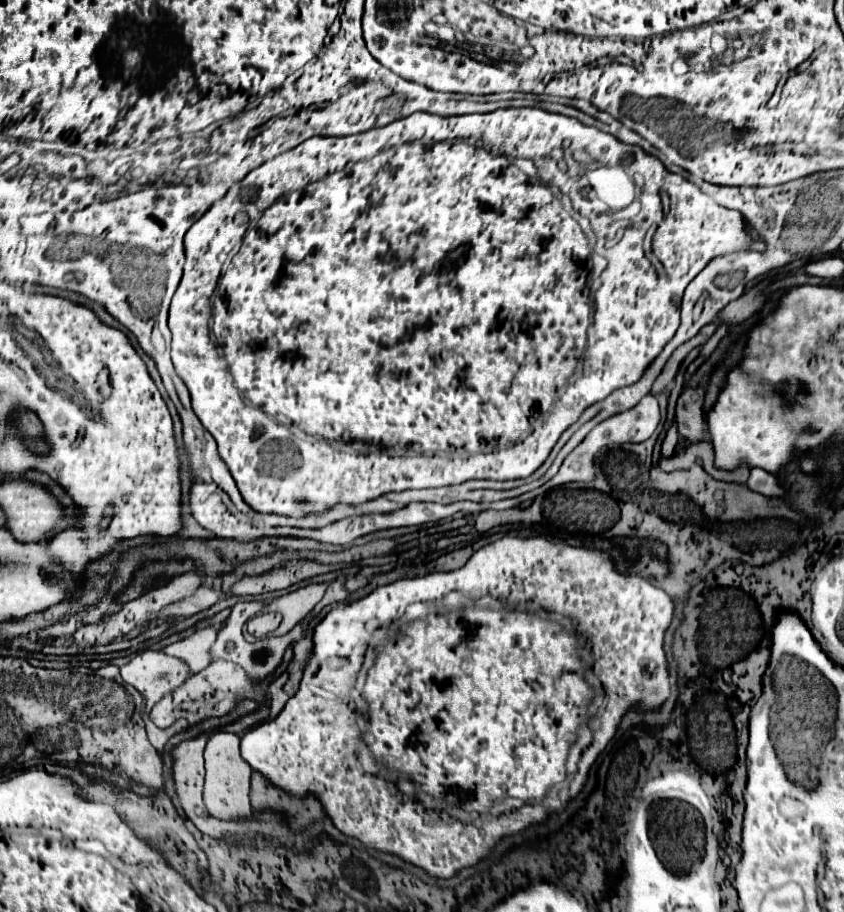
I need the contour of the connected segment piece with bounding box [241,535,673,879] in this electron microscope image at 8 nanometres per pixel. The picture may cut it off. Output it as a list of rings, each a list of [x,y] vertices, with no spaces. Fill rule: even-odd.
[[[506,535],[506,536],[504,536],[504,537],[503,537],[503,538],[502,538],[502,539],[499,539],[499,541],[495,541],[495,543],[491,543],[491,545],[489,545],[489,547],[497,547],[497,549],[491,549],[491,551],[485,551],[485,549],[479,549],[479,551],[477,551],[477,553],[473,553],[473,557],[471,557],[471,559],[469,559],[469,561],[467,561],[467,565],[465,565],[465,567],[461,567],[461,569],[457,569],[457,571],[447,571],[447,573],[439,573],[439,571],[435,571],[435,573],[429,573],[429,575],[423,575],[423,577],[413,577],[413,579],[399,579],[399,581],[395,581],[395,583],[391,583],[391,585],[385,585],[385,587],[377,587],[377,589],[375,589],[375,591],[373,591],[373,593],[371,593],[371,595],[367,595],[367,597],[363,597],[363,599],[359,599],[359,601],[355,601],[355,603],[351,603],[351,605],[343,605],[343,607],[339,607],[339,609],[333,609],[333,611],[331,611],[331,613],[327,613],[327,615],[325,615],[325,619],[323,619],[323,621],[321,621],[321,623],[319,623],[319,625],[317,625],[317,627],[315,627],[315,633],[313,633],[313,643],[315,643],[315,647],[313,647],[313,657],[311,657],[311,661],[309,661],[309,667],[307,667],[307,669],[305,669],[305,673],[303,673],[303,679],[301,679],[301,685],[299,685],[299,691],[297,691],[297,693],[295,693],[295,695],[293,695],[293,697],[291,697],[291,699],[289,699],[289,701],[287,701],[287,705],[285,705],[285,707],[283,707],[283,711],[281,711],[281,713],[279,713],[279,715],[277,715],[277,717],[275,717],[275,719],[271,719],[271,721],[265,721],[265,723],[261,723],[261,725],[259,725],[259,727],[255,727],[255,729],[249,729],[249,731],[247,731],[247,733],[245,733],[245,735],[243,735],[243,737],[241,737],[241,755],[243,755],[243,759],[245,759],[245,761],[247,761],[247,763],[249,763],[249,765],[251,765],[251,767],[253,767],[253,769],[255,769],[255,771],[259,771],[259,773],[263,773],[263,775],[265,775],[265,777],[267,777],[267,779],[269,779],[269,781],[271,781],[271,783],[273,783],[273,785],[277,785],[277,787],[281,787],[281,789],[285,789],[285,791],[289,791],[289,793],[293,793],[293,795],[305,795],[305,793],[313,793],[313,795],[315,795],[315,797],[317,797],[317,799],[319,799],[319,801],[321,801],[321,805],[323,805],[323,807],[325,807],[325,811],[327,811],[327,815],[329,815],[329,817],[331,817],[331,819],[333,819],[333,823],[335,823],[335,827],[337,827],[337,829],[339,829],[339,831],[343,831],[343,833],[345,833],[345,835],[351,835],[351,837],[355,837],[355,839],[359,839],[359,841],[363,841],[363,843],[365,843],[365,845],[369,845],[369,847],[375,847],[375,849],[379,849],[379,851],[389,851],[389,853],[395,853],[395,855],[399,855],[399,857],[403,857],[403,859],[405,859],[405,861],[411,861],[411,863],[417,863],[417,865],[419,865],[419,863],[421,863],[421,867],[423,867],[423,869],[425,869],[425,872],[426,872],[426,873],[427,873],[427,874],[428,874],[428,875],[430,875],[430,876],[431,876],[431,877],[435,877],[435,878],[439,878],[439,879],[449,879],[449,878],[452,878],[452,877],[453,877],[453,875],[455,875],[455,873],[457,873],[457,869],[463,869],[463,867],[469,867],[469,865],[475,865],[475,863],[478,863],[478,862],[480,862],[480,861],[481,861],[481,860],[482,860],[482,859],[485,859],[485,858],[491,858],[491,855],[492,855],[492,850],[493,850],[493,848],[494,848],[494,846],[495,846],[495,844],[496,844],[496,843],[497,843],[497,842],[498,842],[498,841],[499,841],[499,840],[501,840],[501,839],[502,839],[502,838],[504,838],[504,837],[506,837],[506,836],[512,836],[512,835],[517,835],[517,834],[519,834],[519,835],[524,835],[524,834],[525,834],[525,831],[526,831],[526,829],[527,829],[527,828],[529,828],[529,827],[530,827],[530,826],[532,826],[532,825],[536,825],[536,824],[540,824],[540,823],[546,823],[546,822],[547,822],[547,821],[548,821],[548,819],[549,819],[549,816],[550,816],[550,814],[551,814],[551,813],[554,813],[554,812],[555,812],[555,813],[559,813],[559,812],[561,812],[561,811],[563,811],[563,810],[564,810],[564,808],[565,808],[565,806],[566,806],[566,805],[567,805],[567,803],[568,803],[568,801],[569,801],[569,800],[570,800],[570,789],[569,789],[569,788],[565,788],[565,787],[564,787],[564,788],[560,788],[560,789],[559,789],[559,790],[556,790],[556,791],[554,791],[554,792],[553,792],[553,793],[552,793],[552,797],[550,797],[550,796],[548,796],[548,793],[549,793],[549,791],[550,791],[550,790],[552,790],[552,789],[556,789],[556,787],[558,787],[558,786],[560,786],[560,785],[561,785],[561,784],[563,784],[563,783],[564,783],[564,782],[566,782],[566,781],[567,781],[567,771],[565,771],[565,759],[567,759],[567,753],[569,753],[569,745],[571,745],[571,743],[573,743],[573,741],[575,741],[575,739],[577,739],[577,725],[579,725],[579,724],[580,724],[580,723],[585,723],[585,724],[586,724],[586,725],[588,725],[588,723],[589,723],[589,721],[590,721],[590,715],[588,715],[588,714],[587,714],[587,708],[588,708],[588,706],[589,706],[589,705],[590,705],[590,704],[591,704],[591,703],[592,703],[592,701],[593,701],[593,699],[594,699],[594,698],[595,698],[595,697],[596,697],[596,696],[597,696],[597,695],[598,695],[598,694],[599,694],[599,693],[600,693],[600,687],[599,687],[599,686],[597,686],[597,687],[593,687],[593,686],[591,686],[591,685],[590,685],[590,684],[589,684],[589,683],[587,683],[587,682],[585,682],[585,681],[584,681],[584,680],[583,680],[583,679],[582,679],[582,674],[583,674],[583,672],[584,672],[584,670],[588,670],[588,671],[590,671],[590,672],[591,672],[591,673],[595,673],[595,675],[597,675],[597,673],[599,673],[599,679],[601,679],[601,687],[603,687],[603,693],[605,693],[605,695],[607,695],[607,697],[605,697],[605,701],[607,701],[607,703],[605,703],[605,701],[603,701],[603,703],[601,703],[601,707],[599,707],[599,709],[597,709],[597,713],[595,713],[595,715],[593,715],[593,717],[592,717],[592,718],[591,718],[591,722],[590,722],[590,724],[589,724],[589,729],[590,729],[590,730],[591,730],[591,731],[592,731],[592,733],[593,733],[593,735],[594,735],[594,740],[593,740],[593,742],[592,742],[592,744],[591,744],[591,745],[590,745],[590,746],[588,746],[588,747],[586,747],[586,748],[584,748],[584,749],[583,749],[583,752],[582,752],[582,754],[581,754],[581,756],[580,756],[580,759],[579,759],[579,763],[578,763],[578,771],[577,771],[577,772],[576,772],[576,773],[575,773],[575,774],[573,774],[573,775],[572,775],[572,776],[568,776],[568,780],[571,780],[571,781],[572,781],[572,780],[582,780],[582,779],[587,779],[587,778],[588,778],[588,773],[589,773],[589,771],[590,771],[590,769],[591,769],[591,767],[592,767],[592,766],[593,766],[593,765],[594,765],[594,764],[595,764],[595,762],[596,762],[596,760],[597,760],[597,758],[598,758],[598,756],[599,756],[599,755],[600,755],[600,754],[601,754],[601,753],[602,753],[602,752],[603,752],[603,751],[604,751],[604,750],[605,750],[605,748],[606,748],[606,747],[607,747],[607,744],[608,744],[608,743],[609,743],[609,741],[610,741],[610,740],[612,740],[612,739],[613,739],[613,738],[615,738],[615,736],[616,736],[616,731],[617,731],[617,728],[618,728],[618,726],[619,726],[619,724],[620,724],[620,722],[621,722],[621,719],[622,719],[622,716],[623,716],[623,715],[624,715],[624,714],[625,714],[625,713],[626,713],[626,712],[627,712],[627,710],[628,710],[628,709],[629,709],[629,708],[631,708],[631,707],[633,707],[633,706],[634,706],[634,705],[635,705],[635,704],[638,704],[638,705],[640,705],[640,707],[639,707],[639,709],[638,709],[638,711],[637,711],[637,712],[638,712],[638,714],[640,714],[640,715],[643,715],[643,714],[644,714],[644,712],[643,712],[643,713],[642,713],[642,711],[641,711],[641,710],[643,710],[643,708],[644,708],[644,701],[645,701],[645,703],[647,703],[647,705],[651,705],[651,707],[657,707],[657,705],[661,705],[661,703],[663,703],[663,699],[665,699],[665,697],[667,697],[667,695],[669,695],[669,689],[671,689],[671,683],[669,683],[669,677],[667,677],[667,667],[665,667],[665,653],[663,653],[663,631],[665,631],[665,627],[667,627],[667,625],[669,625],[669,623],[671,623],[671,615],[673,615],[673,601],[671,601],[671,597],[669,597],[669,595],[667,595],[667,593],[665,593],[665,591],[661,591],[661,589],[657,589],[657,587],[653,587],[653,585],[651,585],[651,583],[647,583],[647,581],[643,581],[643,579],[641,579],[641,577],[637,577],[637,575],[621,575],[621,573],[617,573],[617,571],[615,571],[615,569],[613,569],[613,561],[614,561],[614,560],[613,560],[613,558],[612,558],[612,556],[611,556],[611,555],[610,555],[610,554],[609,554],[609,553],[607,553],[607,552],[604,552],[604,551],[601,551],[601,550],[593,550],[593,549],[590,549],[590,548],[587,548],[587,547],[585,547],[585,546],[582,546],[582,547],[574,547],[574,546],[571,546],[571,545],[569,545],[569,544],[568,544],[568,543],[566,543],[566,542],[564,542],[564,541],[561,541],[561,540],[551,540],[551,541],[550,541],[550,540],[548,540],[548,539],[547,539],[547,538],[545,538],[545,537],[535,537],[535,539],[519,539],[519,536],[516,536],[516,535]],[[479,591],[481,591],[481,597],[477,597],[477,599],[479,599],[479,600],[477,600],[477,599],[476,599],[476,600],[474,600],[474,597],[473,597],[473,600],[470,600],[470,599],[469,599],[469,595],[473,595],[473,593],[479,593]],[[436,607],[437,607],[437,608],[438,608],[438,609],[439,609],[439,610],[440,610],[440,611],[441,611],[441,613],[437,613],[437,612],[434,612],[434,613],[429,613],[429,614],[427,614],[427,609],[428,609],[428,608],[430,608],[430,609],[432,609],[432,610],[433,610],[433,609],[434,609],[434,608],[436,608]],[[365,651],[367,651],[367,653],[366,653],[366,655],[372,655],[372,656],[373,656],[373,658],[374,658],[374,659],[375,659],[375,654],[376,654],[376,652],[377,652],[377,663],[375,663],[375,665],[373,665],[373,667],[371,667],[371,679],[367,679],[367,681],[365,681],[365,685],[362,685],[362,684],[361,684],[361,685],[360,685],[360,683],[357,683],[357,677],[358,677],[358,673],[359,673],[359,669],[361,669],[361,667],[362,667],[362,665],[363,665],[363,661],[364,661],[364,660],[363,660],[363,657],[365,657],[365,656],[366,656],[366,655],[365,655]],[[349,689],[360,689],[360,690],[361,690],[361,691],[363,691],[363,695],[365,695],[365,699],[367,699],[367,701],[369,701],[369,705],[371,705],[371,729],[369,729],[369,733],[367,733],[367,737],[365,737],[365,739],[367,739],[367,744],[366,744],[366,742],[365,742],[365,741],[364,741],[364,735],[363,735],[363,732],[362,732],[362,731],[361,731],[361,729],[359,729],[359,725],[357,725],[357,717],[359,717],[359,715],[357,715],[357,712],[360,712],[360,711],[359,711],[359,710],[358,710],[358,709],[357,709],[357,708],[356,708],[356,707],[355,707],[355,705],[353,705],[353,701],[349,701],[349,694],[350,694],[350,693],[351,693],[351,691],[350,691],[350,692],[349,692]],[[347,737],[349,737],[349,739],[355,739],[355,737],[361,737],[361,739],[363,739],[363,741],[364,741],[364,742],[363,742],[363,741],[361,741],[361,743],[360,743],[360,745],[359,745],[359,743],[347,743]],[[367,745],[369,745],[369,749],[371,749],[371,751],[373,751],[373,757],[374,757],[374,758],[375,758],[375,759],[376,759],[376,760],[377,760],[377,761],[378,761],[378,762],[379,762],[379,763],[380,763],[380,764],[381,764],[381,765],[382,765],[382,766],[383,766],[383,767],[385,767],[385,768],[386,768],[386,769],[387,769],[387,770],[389,770],[389,771],[392,771],[392,772],[395,772],[395,773],[397,773],[397,772],[398,772],[398,778],[395,778],[395,779],[394,779],[394,780],[393,780],[393,779],[390,779],[390,778],[389,778],[389,780],[392,780],[392,781],[393,781],[393,782],[394,782],[394,783],[395,783],[395,784],[396,784],[396,786],[397,786],[397,787],[395,787],[395,785],[393,785],[393,783],[389,783],[389,781],[387,781],[387,779],[381,779],[381,777],[375,777],[375,775],[369,775],[369,773],[365,773],[365,771],[363,771],[363,767],[361,767],[361,763],[359,763],[359,759],[357,759],[357,749],[359,749],[359,747],[360,747],[360,746],[367,746]],[[404,783],[409,783],[409,784],[410,784],[410,785],[412,785],[412,786],[413,786],[413,787],[412,787],[412,789],[413,789],[413,795],[414,795],[414,796],[413,796],[413,797],[414,797],[414,798],[410,798],[410,799],[414,799],[414,800],[417,800],[417,801],[419,801],[419,802],[421,802],[421,800],[420,800],[420,798],[419,798],[419,797],[420,797],[420,796],[419,796],[419,794],[424,794],[424,795],[427,795],[427,796],[429,796],[429,797],[434,797],[434,798],[436,798],[436,797],[437,797],[437,798],[439,798],[439,797],[442,797],[442,796],[444,796],[444,795],[443,795],[443,793],[447,793],[447,791],[457,791],[457,793],[469,793],[469,791],[471,791],[471,793],[473,793],[473,795],[477,795],[477,801],[473,801],[473,803],[469,803],[469,807],[467,807],[467,809],[469,809],[469,811],[487,811],[487,809],[489,809],[489,807],[491,807],[491,805],[493,805],[493,803],[495,803],[495,799],[497,799],[497,797],[505,797],[505,795],[513,795],[513,797],[519,797],[519,799],[523,799],[523,801],[531,801],[531,800],[535,800],[535,801],[543,801],[543,800],[544,800],[544,799],[546,799],[546,798],[547,798],[547,797],[548,797],[548,798],[547,798],[547,799],[546,799],[546,800],[545,800],[545,802],[543,802],[543,803],[537,803],[537,804],[529,804],[529,803],[526,803],[526,804],[523,804],[523,805],[522,805],[522,807],[521,807],[521,808],[519,808],[519,809],[511,809],[511,811],[509,811],[509,813],[501,813],[501,815],[491,815],[491,813],[479,813],[479,815],[475,815],[475,819],[473,819],[473,821],[457,821],[457,819],[455,819],[455,817],[449,817],[449,815],[445,815],[445,813],[439,813],[439,811],[435,811],[435,809],[425,809],[425,807],[423,807],[423,805],[421,805],[421,803],[415,803],[415,801],[409,801],[409,799],[405,799],[405,795],[403,795],[403,793],[401,793],[401,791],[399,791],[399,790],[400,790],[400,789],[401,789],[401,788],[400,788],[400,787],[401,787],[401,784],[403,784],[403,785],[404,785]]]

